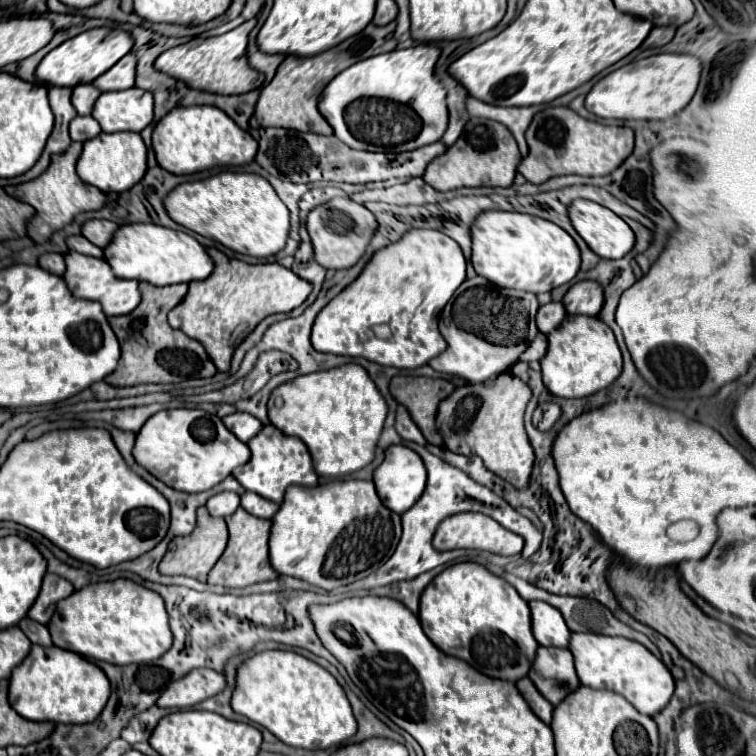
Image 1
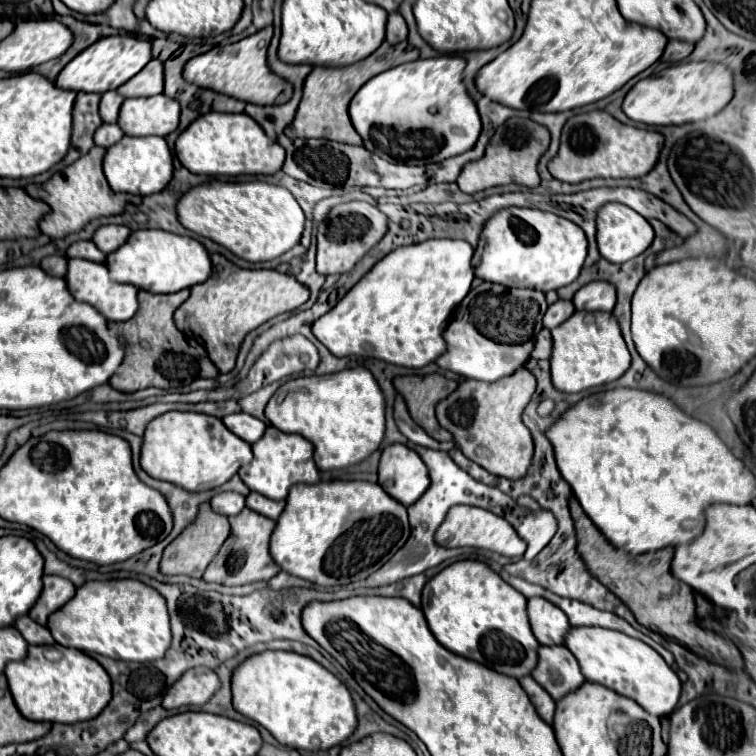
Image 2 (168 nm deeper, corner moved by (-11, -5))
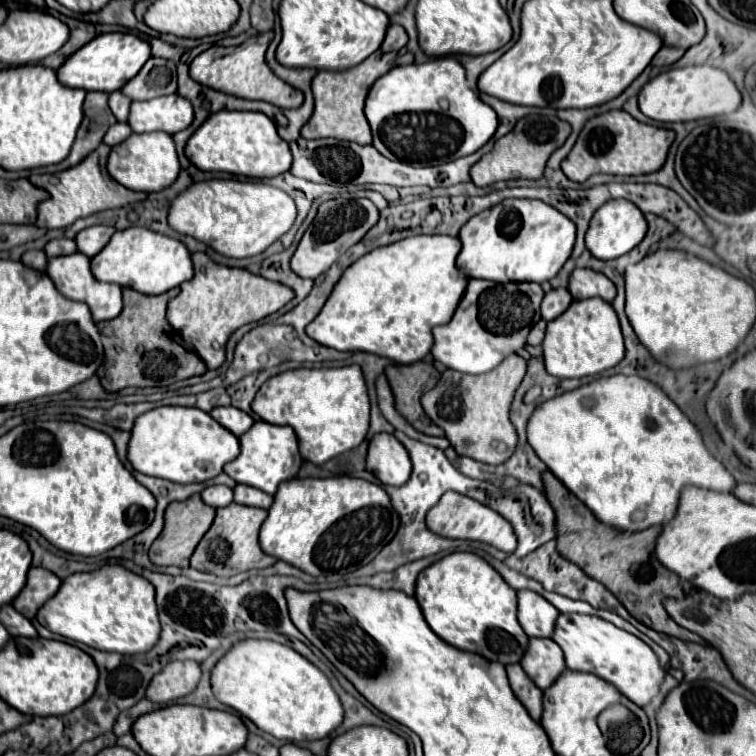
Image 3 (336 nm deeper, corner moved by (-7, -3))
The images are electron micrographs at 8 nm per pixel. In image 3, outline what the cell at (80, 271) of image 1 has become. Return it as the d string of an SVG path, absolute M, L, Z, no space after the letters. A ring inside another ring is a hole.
M73 254L73 256L63 256L63 258L51 258L47 264L47 276L53 280L57 290L71 300L85 302L95 318L99 320L113 320L121 308L123 308L123 298L121 298L121 286L119 284L103 284L99 282L93 272L91 272L91 262L85 254Z

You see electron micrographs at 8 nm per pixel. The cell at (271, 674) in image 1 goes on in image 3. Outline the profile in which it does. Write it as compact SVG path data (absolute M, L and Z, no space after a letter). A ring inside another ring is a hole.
M243 640L237 642L215 666L215 672L211 672L211 686L215 692L215 698L223 702L225 706L235 708L241 716L249 718L257 728L263 732L287 740L287 742L311 742L327 738L341 722L343 722L343 706L333 690L329 678L313 666L307 658L303 658L299 652L295 652L289 646L271 642L271 640Z

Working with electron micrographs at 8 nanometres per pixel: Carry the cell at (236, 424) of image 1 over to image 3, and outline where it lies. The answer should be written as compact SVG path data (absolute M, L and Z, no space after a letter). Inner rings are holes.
M235 406L213 408L209 414L211 414L221 426L225 426L229 432L233 432L235 436L245 434L245 432L253 426L253 422L255 422L247 412L235 408Z

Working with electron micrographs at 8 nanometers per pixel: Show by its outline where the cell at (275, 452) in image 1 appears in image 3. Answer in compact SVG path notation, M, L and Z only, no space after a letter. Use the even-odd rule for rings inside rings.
M257 420L255 426L251 426L251 430L239 438L239 442L241 442L241 454L223 468L223 472L229 474L235 482L259 488L273 496L281 482L297 478L303 458L299 454L297 434L291 426L275 426Z

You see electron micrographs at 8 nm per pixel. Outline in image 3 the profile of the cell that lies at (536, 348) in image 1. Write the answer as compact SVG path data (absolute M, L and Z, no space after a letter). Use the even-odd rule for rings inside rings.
M539 320L539 322L537 322L537 324L531 328L529 338L527 338L527 344L531 344L531 346L541 346L543 336L545 336L545 326L547 326L547 322Z

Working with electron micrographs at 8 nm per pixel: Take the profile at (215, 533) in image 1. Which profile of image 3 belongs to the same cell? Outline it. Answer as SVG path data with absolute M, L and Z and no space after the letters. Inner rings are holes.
M193 494L191 498L183 502L173 502L167 508L165 514L165 528L163 534L157 538L157 542L149 550L149 560L155 566L177 566L177 568L189 568L189 558L195 552L197 544L205 536L205 532L211 528L215 520L215 508L207 506L199 494Z

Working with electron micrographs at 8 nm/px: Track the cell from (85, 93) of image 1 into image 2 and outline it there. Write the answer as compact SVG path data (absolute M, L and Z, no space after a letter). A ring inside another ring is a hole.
M105 92L103 98L101 98L101 104L99 104L99 114L105 122L117 122L119 118L119 108L123 104L123 96L117 94L117 92Z

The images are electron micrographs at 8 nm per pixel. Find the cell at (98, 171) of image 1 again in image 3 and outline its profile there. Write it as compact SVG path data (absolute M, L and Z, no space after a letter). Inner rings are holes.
M163 132L149 134L131 134L123 144L125 156L117 156L117 148L113 148L107 160L107 172L125 188L139 192L157 192L171 186L179 174L179 158L175 152L173 138Z

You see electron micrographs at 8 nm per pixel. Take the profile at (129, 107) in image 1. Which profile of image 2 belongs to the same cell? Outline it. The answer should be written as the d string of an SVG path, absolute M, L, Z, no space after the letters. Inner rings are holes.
M165 94L127 98L119 112L119 126L127 136L167 136L179 126L181 104Z

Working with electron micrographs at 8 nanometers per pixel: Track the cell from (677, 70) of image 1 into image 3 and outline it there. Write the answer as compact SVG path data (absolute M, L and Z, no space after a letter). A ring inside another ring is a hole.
M685 66L661 72L649 80L639 92L639 110L657 122L679 122L695 118L711 118L735 112L741 104L741 94L729 74L713 66Z

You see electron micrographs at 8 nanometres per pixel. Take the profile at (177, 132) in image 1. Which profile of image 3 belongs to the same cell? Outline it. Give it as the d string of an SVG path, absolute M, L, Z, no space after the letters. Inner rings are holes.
M215 112L187 140L185 156L199 168L209 172L229 172L253 178L269 178L291 168L291 152L287 142L277 134L276 123L261 112Z

